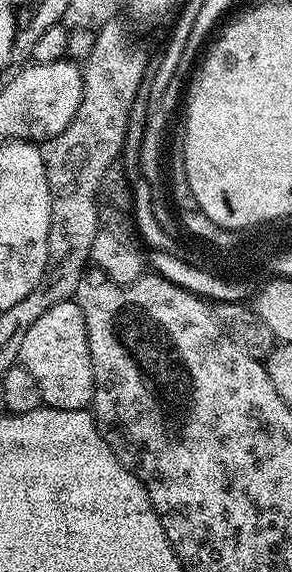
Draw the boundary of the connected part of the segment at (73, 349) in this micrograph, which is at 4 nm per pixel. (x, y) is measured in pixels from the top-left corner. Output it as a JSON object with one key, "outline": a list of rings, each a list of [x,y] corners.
{"outline":[[[68,301],[53,305],[53,309],[46,311],[30,327],[29,333],[25,333],[25,341],[21,341],[19,363],[25,369],[29,369],[29,373],[33,373],[46,406],[55,407],[58,411],[81,411],[91,407],[91,398],[95,392],[93,361],[89,353],[89,337],[85,329],[85,313],[81,313],[78,303]]]}

